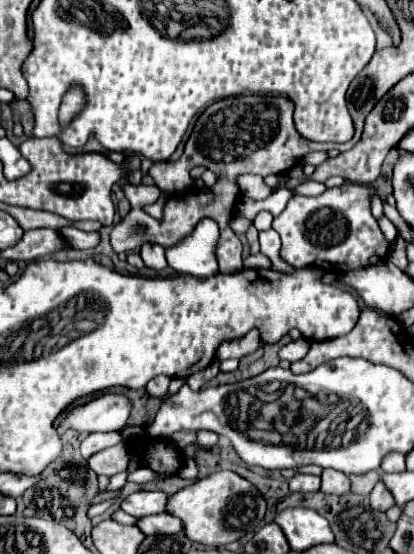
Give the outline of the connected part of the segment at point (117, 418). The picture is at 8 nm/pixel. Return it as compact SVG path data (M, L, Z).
M108 394L88 402L86 406L70 410L62 426L80 432L120 432L128 420L128 414L130 402L124 396Z

